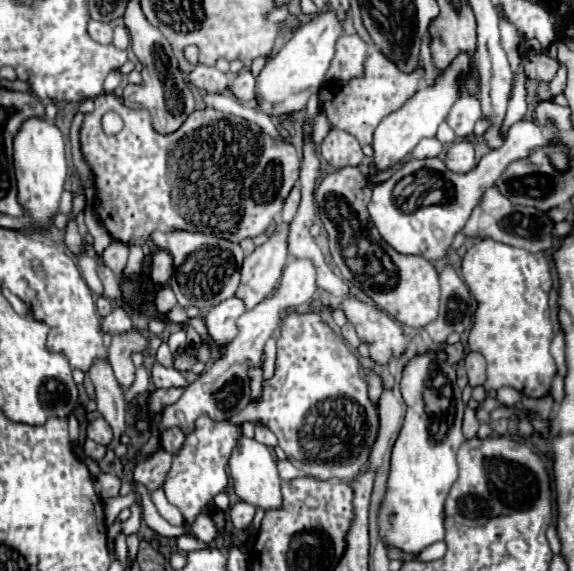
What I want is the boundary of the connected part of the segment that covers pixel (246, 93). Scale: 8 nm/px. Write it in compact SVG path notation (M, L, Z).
M248 69L240 71L240 73L234 77L234 81L232 81L232 85L230 85L230 91L232 91L240 101L252 101L252 99L254 99L254 75L252 75Z

